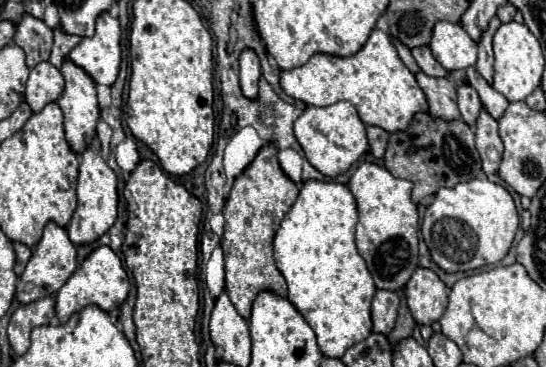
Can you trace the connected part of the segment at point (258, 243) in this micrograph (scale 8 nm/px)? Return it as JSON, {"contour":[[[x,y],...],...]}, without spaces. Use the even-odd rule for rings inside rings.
{"contour":[[[274,145],[262,147],[256,155],[256,159],[248,165],[248,169],[236,177],[232,193],[224,205],[224,239],[222,239],[222,249],[224,249],[224,263],[226,263],[226,293],[236,307],[236,311],[244,317],[250,319],[250,307],[260,291],[272,291],[278,297],[286,297],[286,281],[282,273],[274,265],[272,257],[272,239],[284,219],[284,215],[290,211],[294,201],[298,199],[298,187],[284,175],[284,171],[278,165],[278,149]]]}

